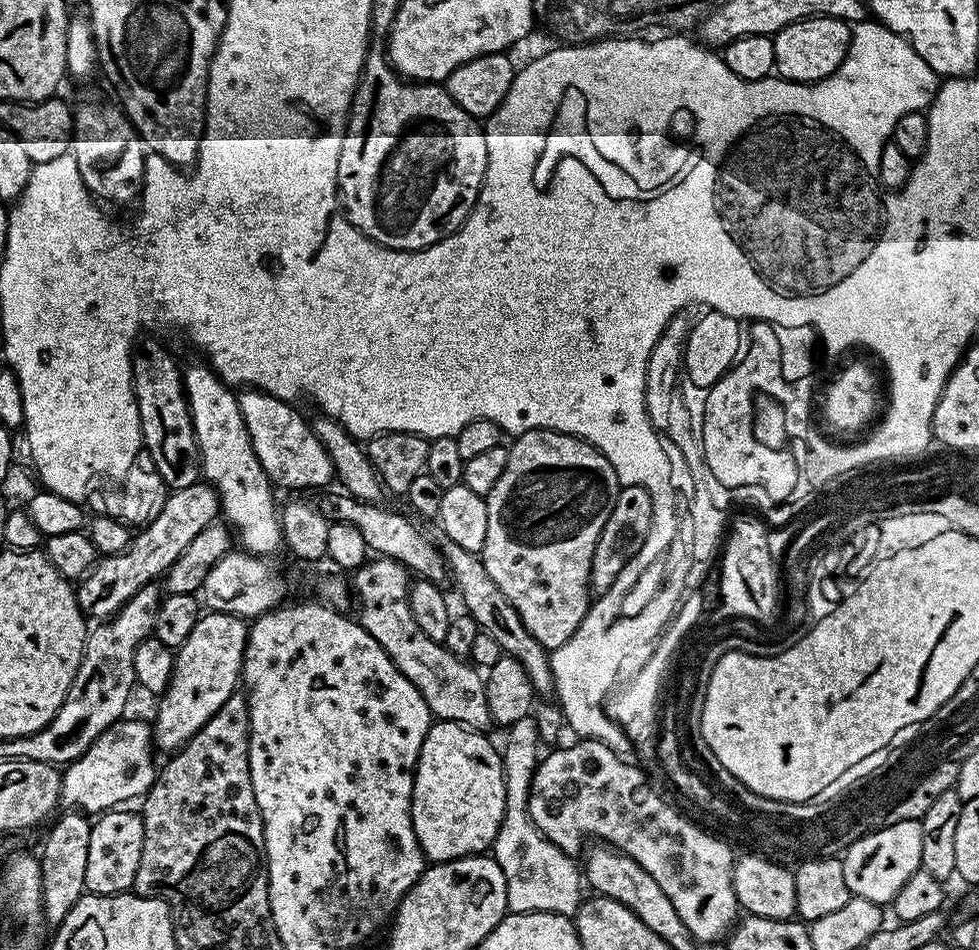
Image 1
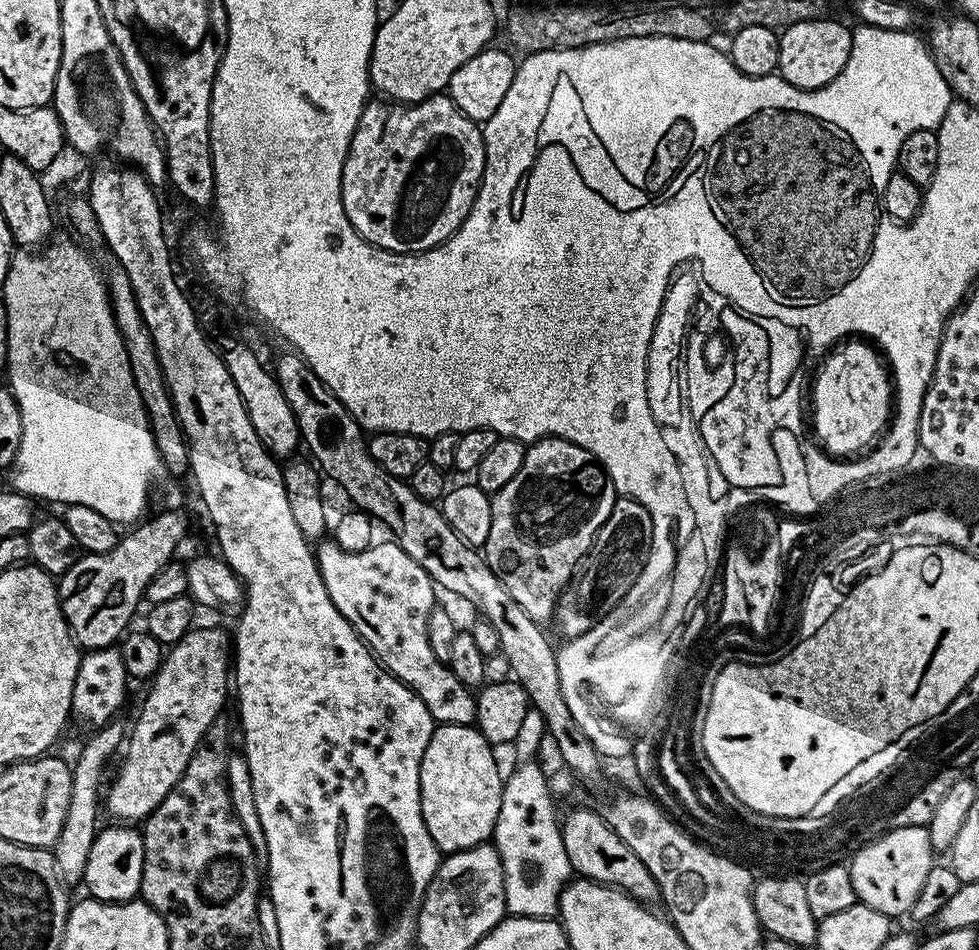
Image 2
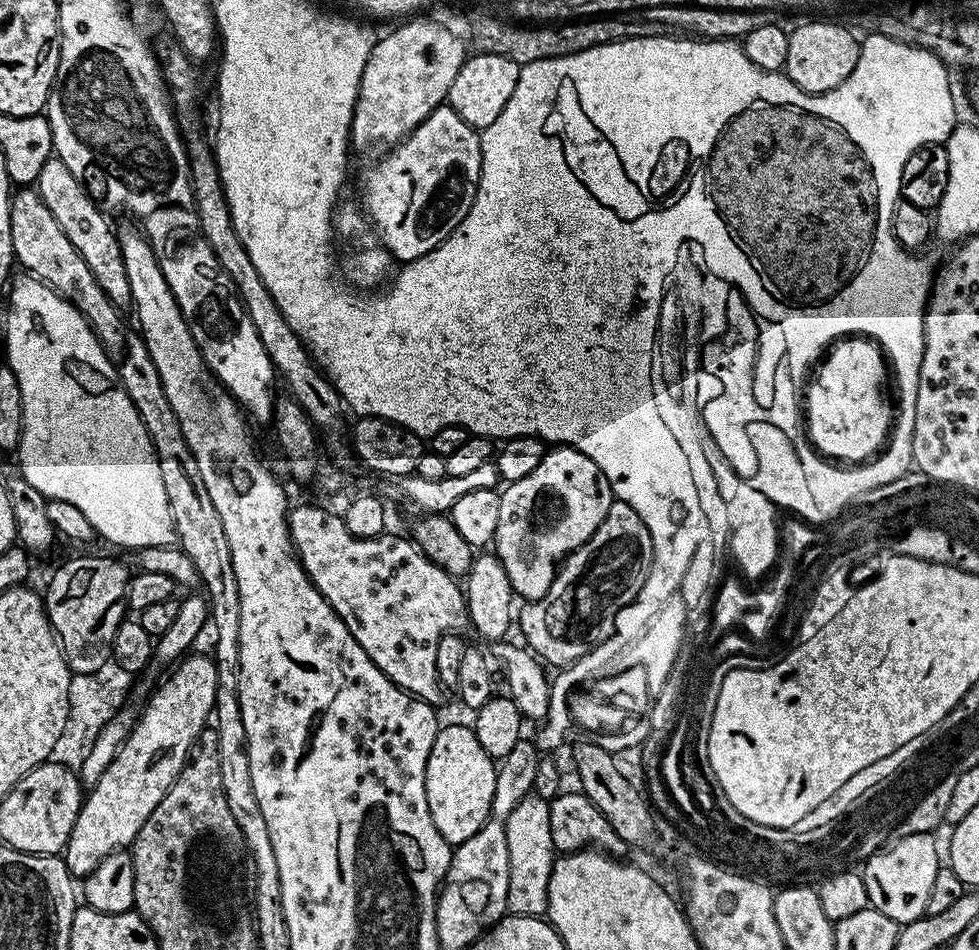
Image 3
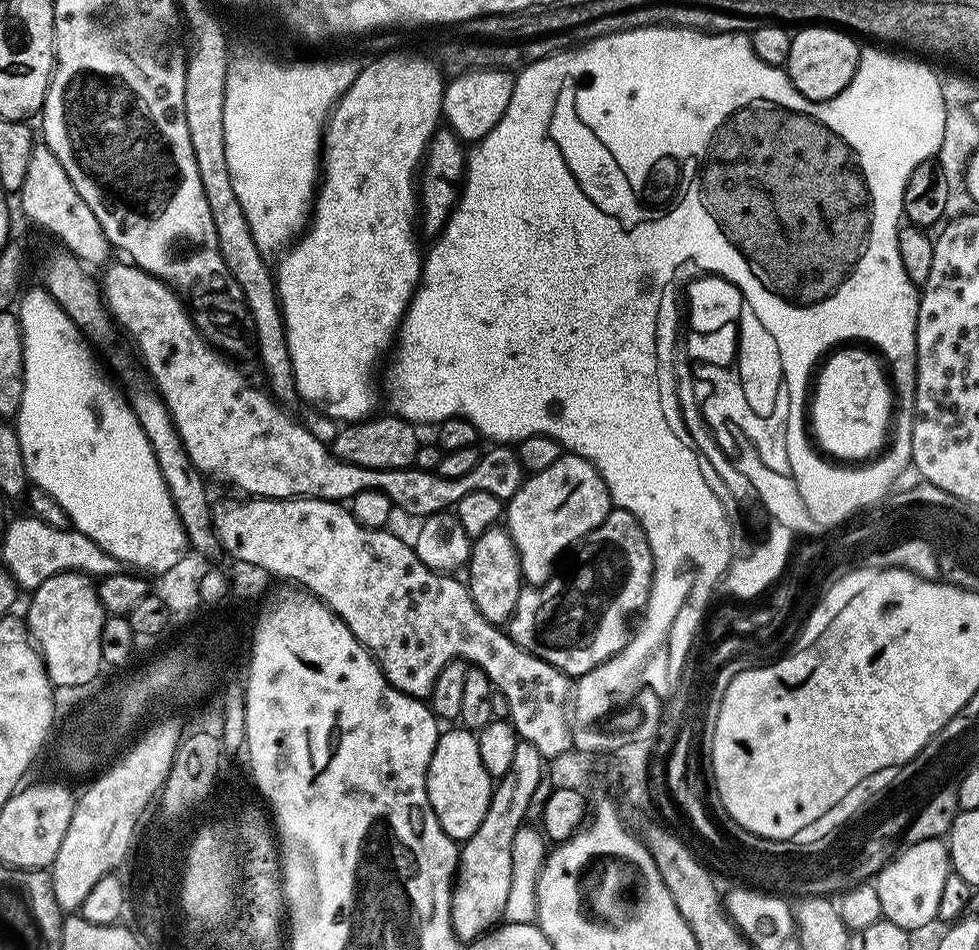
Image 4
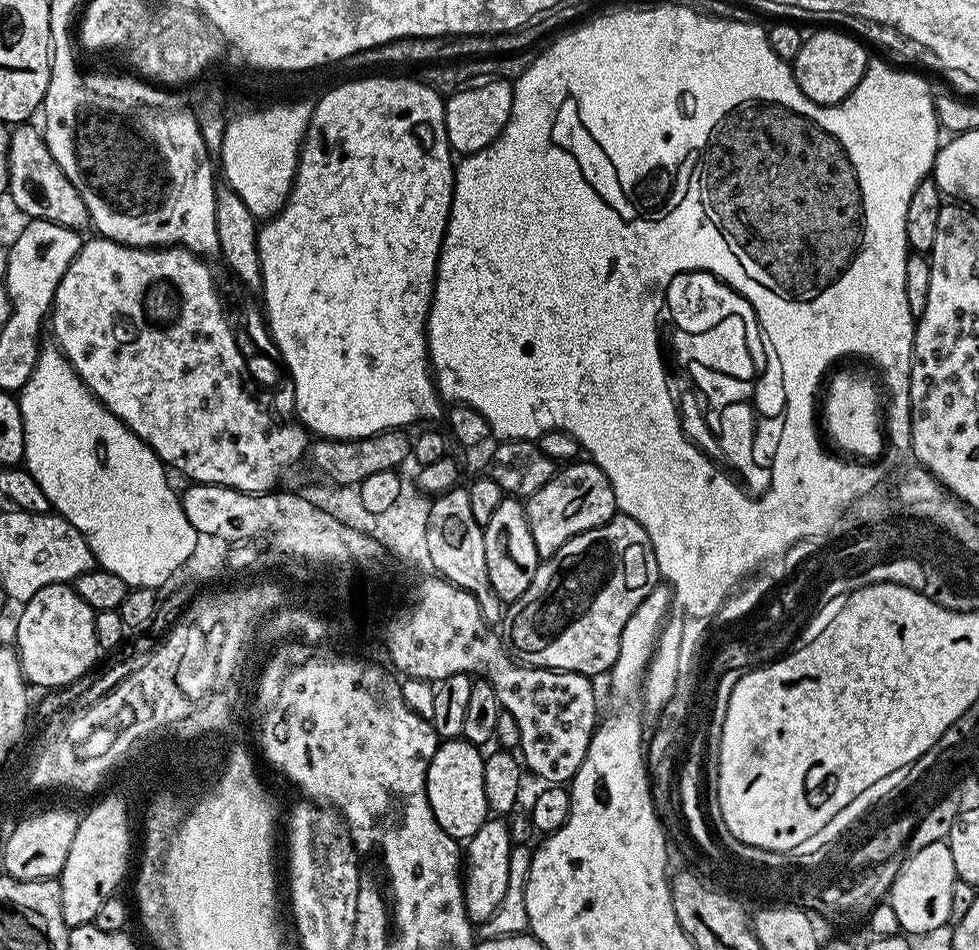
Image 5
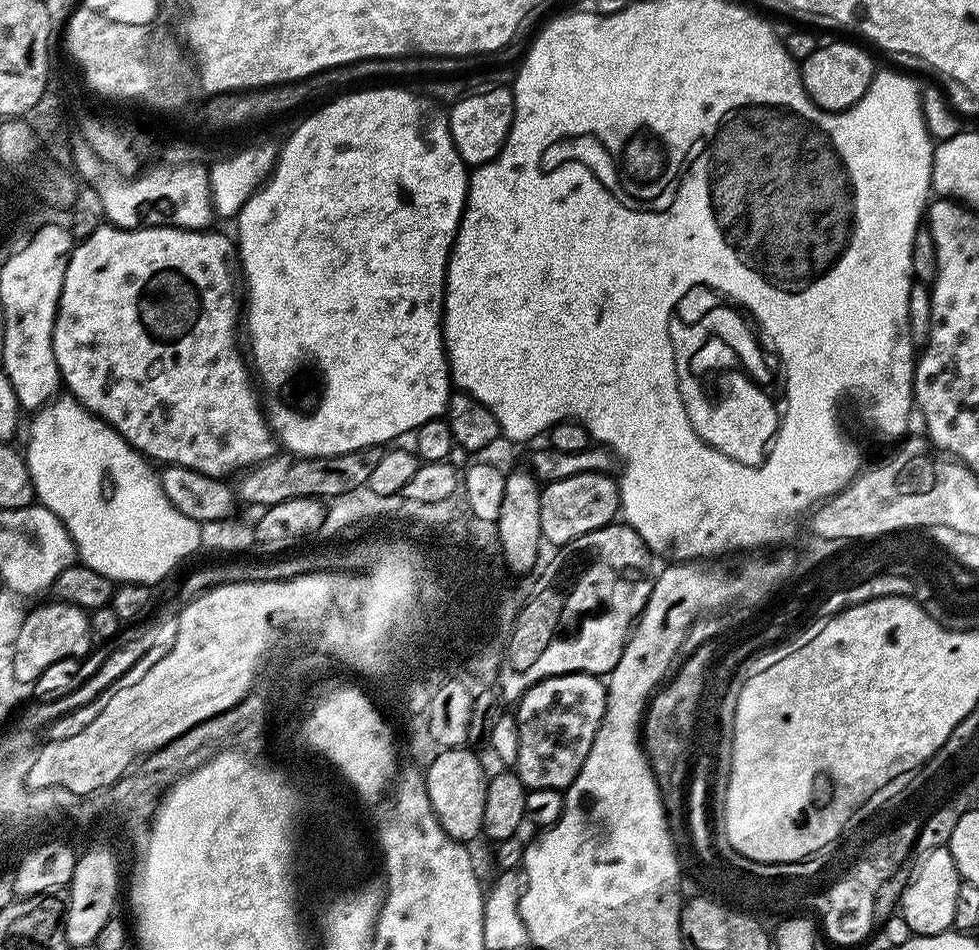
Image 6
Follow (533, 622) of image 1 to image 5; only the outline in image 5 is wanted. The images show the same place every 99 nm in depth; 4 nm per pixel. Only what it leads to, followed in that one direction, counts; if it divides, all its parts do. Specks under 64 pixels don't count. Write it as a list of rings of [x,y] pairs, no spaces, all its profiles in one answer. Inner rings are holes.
[[[594,462],[580,463],[561,467],[542,490],[527,497],[530,534],[534,534],[534,546],[541,558],[553,556],[570,538],[605,524],[617,515],[616,495],[608,475]]]

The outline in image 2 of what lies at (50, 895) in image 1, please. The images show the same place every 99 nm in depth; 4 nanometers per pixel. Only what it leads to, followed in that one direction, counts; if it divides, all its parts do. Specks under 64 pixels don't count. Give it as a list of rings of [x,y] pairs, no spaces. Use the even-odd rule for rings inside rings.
[[[111,720],[103,727],[95,729],[89,736],[91,737],[83,746],[76,762],[73,761],[70,804],[67,807],[62,833],[52,847],[60,877],[70,886],[83,881],[86,861],[98,831],[98,794],[104,766],[112,754],[121,749],[126,736],[126,728],[123,728],[118,720]]]

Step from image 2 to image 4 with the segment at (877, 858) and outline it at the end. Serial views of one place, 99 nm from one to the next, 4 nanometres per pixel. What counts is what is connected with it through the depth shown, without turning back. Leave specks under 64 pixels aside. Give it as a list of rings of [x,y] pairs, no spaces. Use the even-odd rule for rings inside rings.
[[[943,839],[918,842],[896,853],[874,878],[878,902],[882,902],[882,917],[905,930],[924,928],[933,923],[938,914],[942,886],[950,875],[948,845]]]

